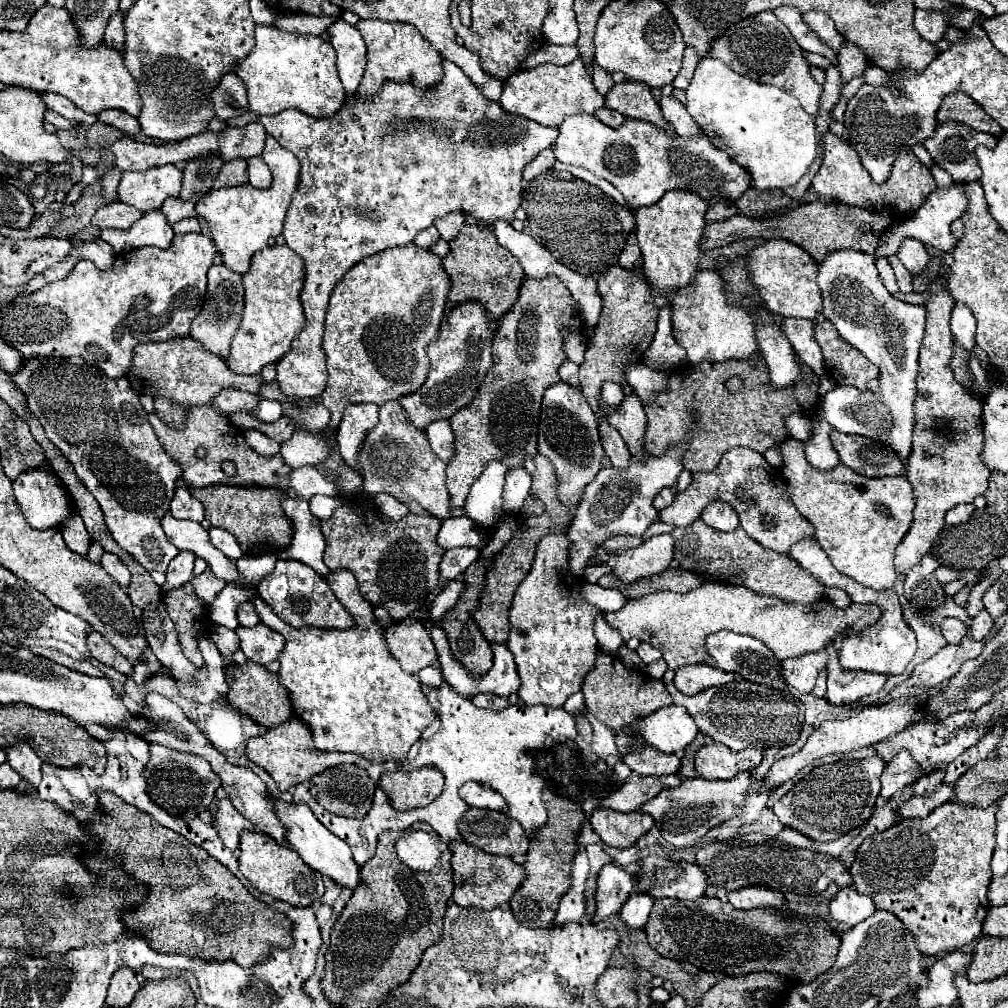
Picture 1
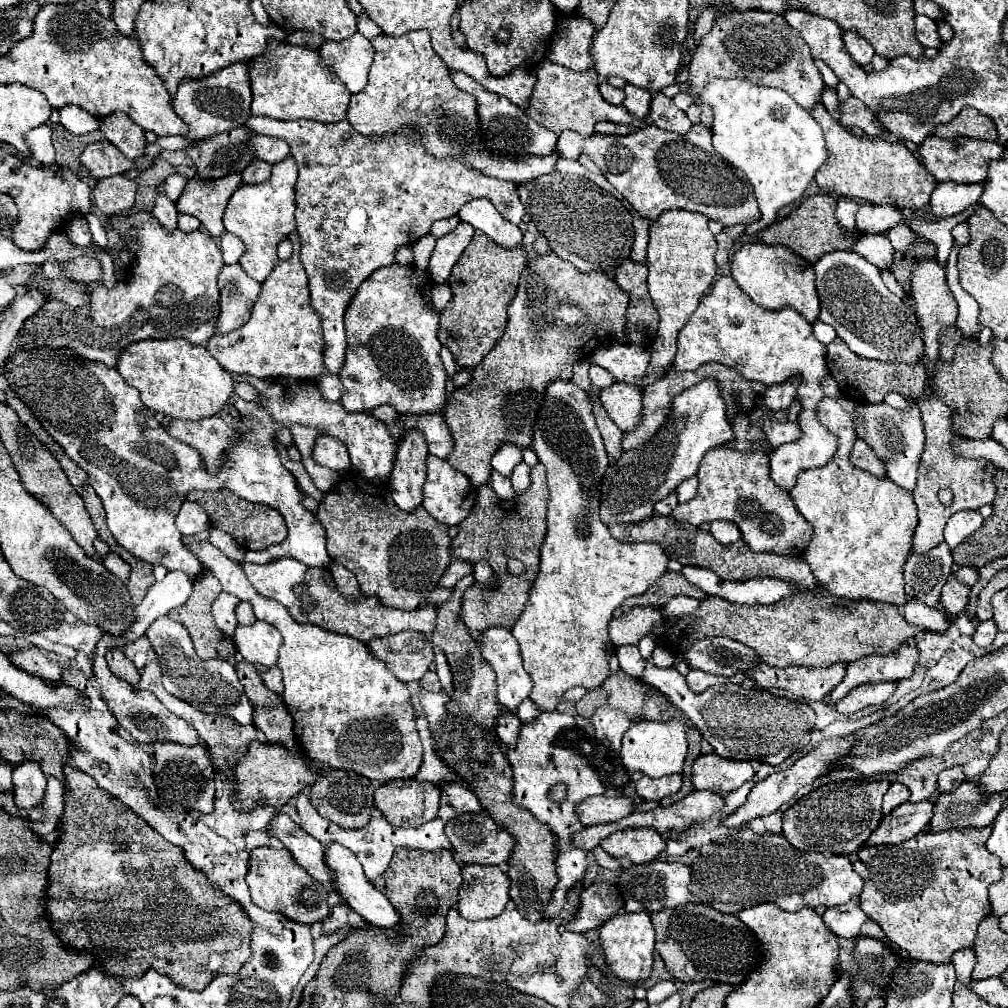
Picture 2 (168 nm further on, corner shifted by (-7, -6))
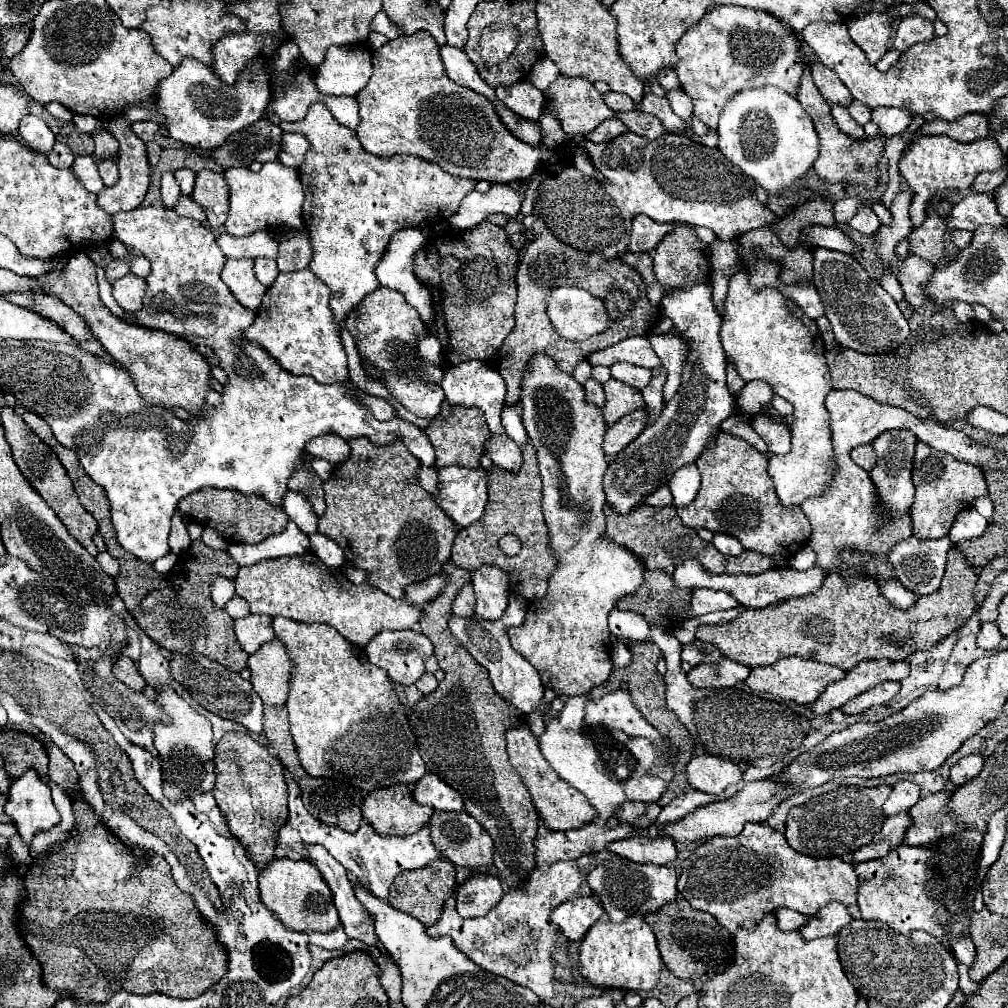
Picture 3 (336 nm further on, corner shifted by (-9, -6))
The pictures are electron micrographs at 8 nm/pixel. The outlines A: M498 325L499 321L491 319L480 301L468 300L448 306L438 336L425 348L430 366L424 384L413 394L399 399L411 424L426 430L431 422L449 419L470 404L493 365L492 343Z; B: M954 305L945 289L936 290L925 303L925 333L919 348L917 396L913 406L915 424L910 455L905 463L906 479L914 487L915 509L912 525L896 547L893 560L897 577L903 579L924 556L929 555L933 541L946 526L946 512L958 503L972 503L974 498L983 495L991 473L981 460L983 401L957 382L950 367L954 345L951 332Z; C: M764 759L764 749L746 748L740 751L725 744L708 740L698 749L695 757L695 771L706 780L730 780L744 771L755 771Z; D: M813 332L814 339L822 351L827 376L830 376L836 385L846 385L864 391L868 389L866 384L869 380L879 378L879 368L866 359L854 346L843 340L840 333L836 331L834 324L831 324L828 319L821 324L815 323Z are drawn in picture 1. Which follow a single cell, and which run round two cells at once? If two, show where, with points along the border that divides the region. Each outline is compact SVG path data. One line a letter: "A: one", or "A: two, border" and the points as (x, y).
A: one
B: one
C: one
D: one

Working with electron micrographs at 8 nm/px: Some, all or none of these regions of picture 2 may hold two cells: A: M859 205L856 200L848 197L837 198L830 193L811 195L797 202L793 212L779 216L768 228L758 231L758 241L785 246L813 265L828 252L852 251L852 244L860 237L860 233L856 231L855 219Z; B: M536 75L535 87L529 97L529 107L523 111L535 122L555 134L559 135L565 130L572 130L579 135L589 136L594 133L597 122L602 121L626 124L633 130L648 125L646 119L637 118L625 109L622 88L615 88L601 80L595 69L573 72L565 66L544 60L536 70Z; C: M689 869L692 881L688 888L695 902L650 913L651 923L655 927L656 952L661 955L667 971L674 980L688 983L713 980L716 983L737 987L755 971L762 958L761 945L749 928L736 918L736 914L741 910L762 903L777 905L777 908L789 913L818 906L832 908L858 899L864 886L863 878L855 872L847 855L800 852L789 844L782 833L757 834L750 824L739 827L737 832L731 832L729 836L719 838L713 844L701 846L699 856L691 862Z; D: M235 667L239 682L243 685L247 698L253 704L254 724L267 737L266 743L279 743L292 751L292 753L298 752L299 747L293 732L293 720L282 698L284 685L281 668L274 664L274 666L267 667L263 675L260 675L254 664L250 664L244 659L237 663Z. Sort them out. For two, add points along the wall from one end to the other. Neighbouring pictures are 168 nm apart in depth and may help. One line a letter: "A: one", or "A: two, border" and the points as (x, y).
A: two, border (837, 198), (834, 207), (834, 218), (843, 228), (850, 232), (856, 231)
B: two, border (601, 80), (598, 86), (600, 94), (610, 103), (623, 105)
C: two, border (695, 902), (706, 903), (722, 913), (735, 915)
D: two, border (262, 675), (263, 682), (272, 691), (281, 695)

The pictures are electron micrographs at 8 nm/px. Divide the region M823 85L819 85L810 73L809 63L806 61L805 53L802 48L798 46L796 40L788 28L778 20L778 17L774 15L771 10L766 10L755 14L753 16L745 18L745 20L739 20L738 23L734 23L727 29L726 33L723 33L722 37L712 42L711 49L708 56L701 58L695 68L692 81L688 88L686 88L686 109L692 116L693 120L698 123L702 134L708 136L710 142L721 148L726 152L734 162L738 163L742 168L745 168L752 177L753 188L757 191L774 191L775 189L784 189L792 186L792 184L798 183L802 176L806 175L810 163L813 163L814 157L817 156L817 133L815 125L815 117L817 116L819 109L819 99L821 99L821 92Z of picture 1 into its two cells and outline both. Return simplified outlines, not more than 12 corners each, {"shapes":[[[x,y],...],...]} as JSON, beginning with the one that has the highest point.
{"shapes":[[[773,11],[731,25],[709,55],[791,92],[817,116],[823,85]],[[710,55],[685,91],[714,146],[755,190],[784,189],[817,156],[791,92]]]}

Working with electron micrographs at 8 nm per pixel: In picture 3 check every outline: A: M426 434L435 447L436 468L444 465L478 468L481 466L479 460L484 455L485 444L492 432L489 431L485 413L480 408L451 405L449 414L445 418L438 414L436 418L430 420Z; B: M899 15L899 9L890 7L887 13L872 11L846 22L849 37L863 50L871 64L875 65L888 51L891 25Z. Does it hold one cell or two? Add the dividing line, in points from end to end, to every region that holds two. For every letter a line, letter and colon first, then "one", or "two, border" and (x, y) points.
A: one
B: one

